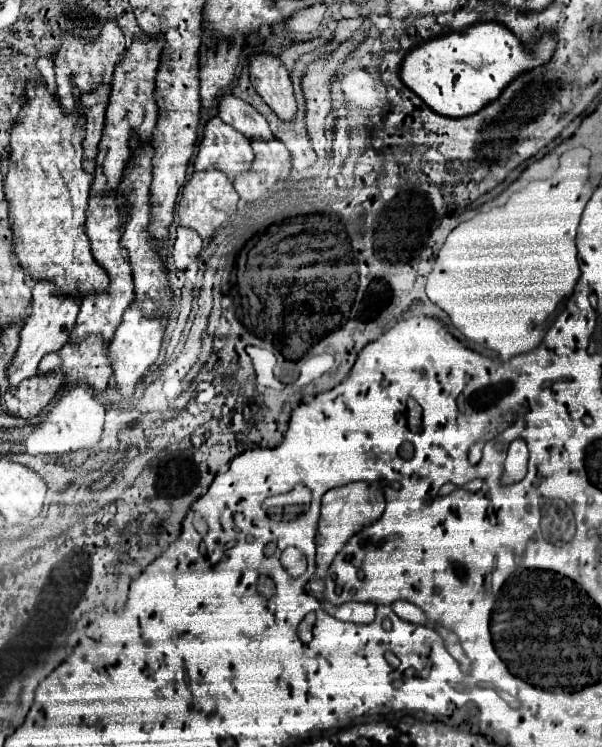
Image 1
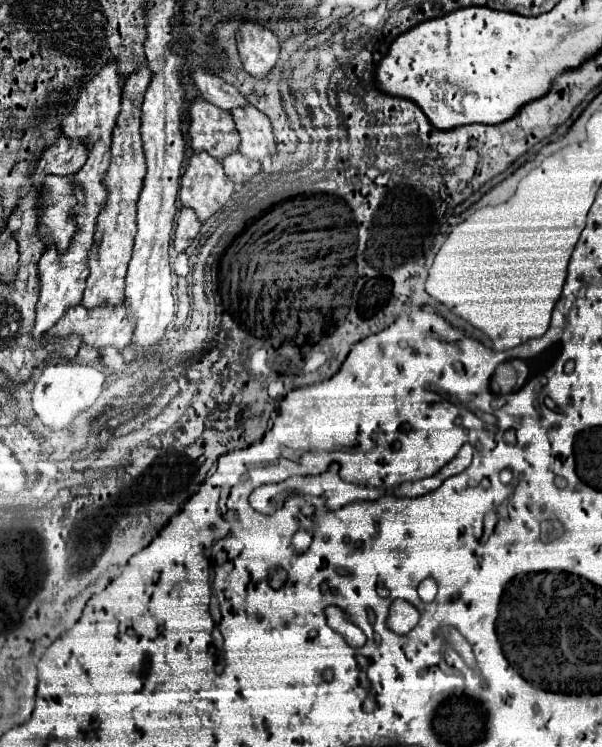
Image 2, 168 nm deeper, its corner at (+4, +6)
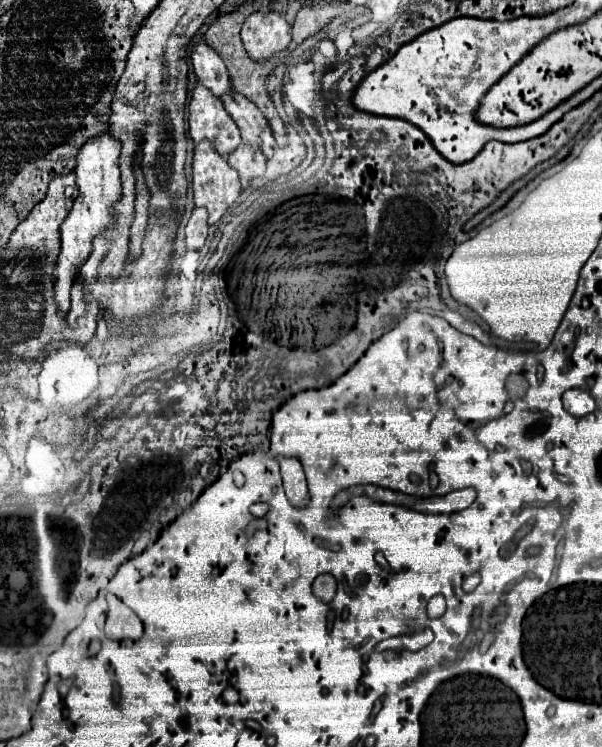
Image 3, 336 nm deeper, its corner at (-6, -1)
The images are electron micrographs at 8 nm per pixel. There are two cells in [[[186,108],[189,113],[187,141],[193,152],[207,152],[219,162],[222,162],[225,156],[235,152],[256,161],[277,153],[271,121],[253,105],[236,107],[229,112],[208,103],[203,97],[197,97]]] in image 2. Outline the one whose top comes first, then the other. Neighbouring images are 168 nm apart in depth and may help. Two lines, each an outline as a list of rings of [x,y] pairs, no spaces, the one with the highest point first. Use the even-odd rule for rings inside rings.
[[[197,97],[186,108],[189,113],[187,141],[189,141],[193,152],[207,152],[219,162],[222,162],[222,158],[225,156],[238,152],[240,135],[231,112],[219,109],[219,107],[208,103],[203,97]]]
[[[250,104],[236,107],[230,112],[240,135],[238,152],[241,155],[261,161],[263,158],[271,157],[277,153],[269,117]]]

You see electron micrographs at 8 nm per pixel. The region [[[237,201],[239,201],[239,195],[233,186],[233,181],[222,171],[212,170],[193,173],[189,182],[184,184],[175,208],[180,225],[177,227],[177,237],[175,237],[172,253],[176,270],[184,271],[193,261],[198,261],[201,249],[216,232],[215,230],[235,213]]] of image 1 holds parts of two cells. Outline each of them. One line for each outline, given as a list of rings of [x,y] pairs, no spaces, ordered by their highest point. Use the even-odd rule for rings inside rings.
[[[222,171],[194,172],[179,194],[175,213],[179,217],[180,226],[194,229],[201,236],[201,240],[207,242],[216,232],[215,230],[235,213],[237,201],[239,195],[233,186],[233,181]]]
[[[177,227],[177,237],[173,245],[173,259],[176,270],[185,270],[193,263],[193,261],[199,259],[200,251],[205,246],[206,242],[201,240],[201,236],[194,231],[194,229],[188,229],[187,227]]]

